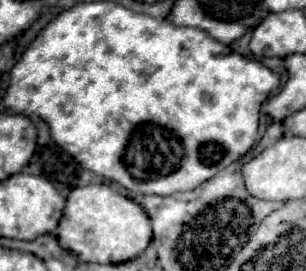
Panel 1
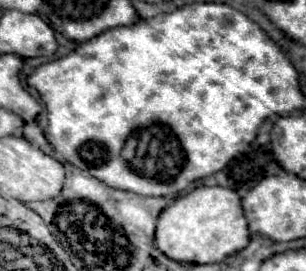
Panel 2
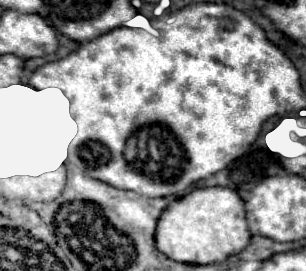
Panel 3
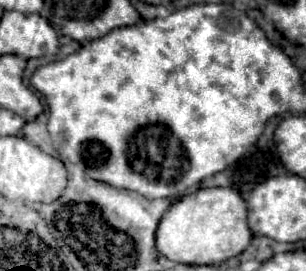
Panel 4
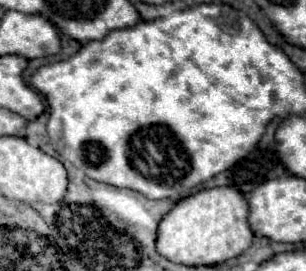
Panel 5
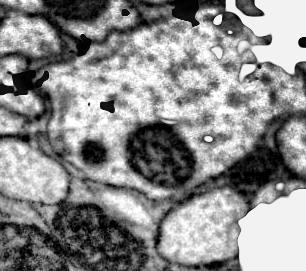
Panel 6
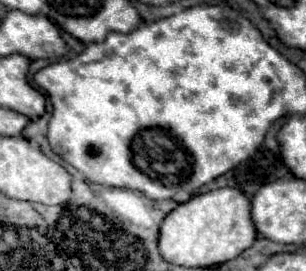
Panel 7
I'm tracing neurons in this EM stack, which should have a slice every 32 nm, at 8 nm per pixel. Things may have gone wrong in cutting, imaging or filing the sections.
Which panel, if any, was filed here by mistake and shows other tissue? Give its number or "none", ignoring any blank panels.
none

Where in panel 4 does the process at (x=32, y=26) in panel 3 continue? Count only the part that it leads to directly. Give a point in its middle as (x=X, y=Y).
(x=29, y=36)

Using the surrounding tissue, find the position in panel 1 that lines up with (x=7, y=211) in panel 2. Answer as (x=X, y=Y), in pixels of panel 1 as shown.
(x=298, y=211)

